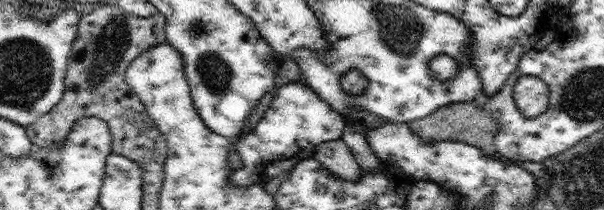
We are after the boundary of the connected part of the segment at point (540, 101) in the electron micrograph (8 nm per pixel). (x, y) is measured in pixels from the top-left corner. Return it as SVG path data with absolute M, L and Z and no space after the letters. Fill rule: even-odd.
M520 76L514 88L514 102L523 117L538 117L549 105L550 88L538 76Z

